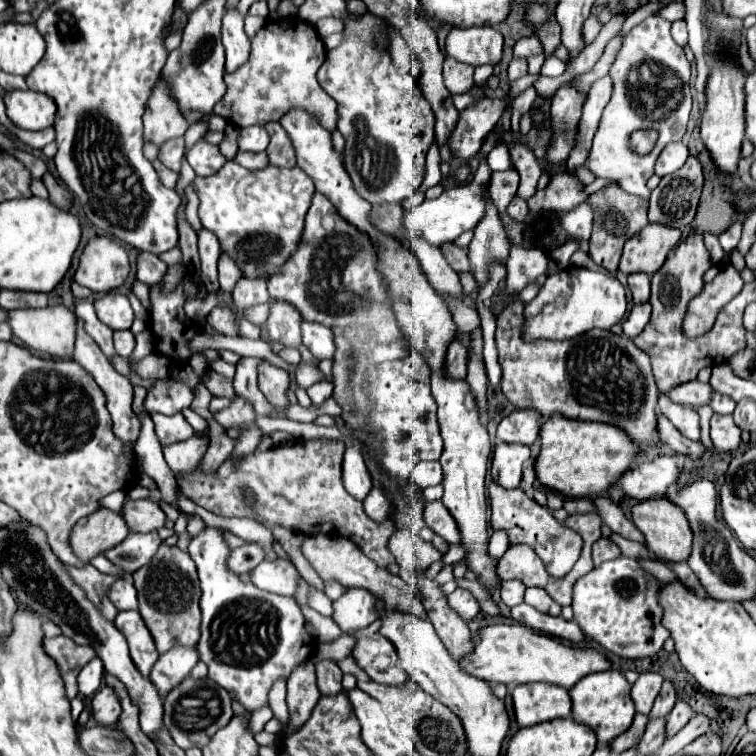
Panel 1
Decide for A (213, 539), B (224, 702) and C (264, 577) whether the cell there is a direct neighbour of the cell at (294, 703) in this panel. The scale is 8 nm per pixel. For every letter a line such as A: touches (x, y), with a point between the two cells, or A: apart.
A: touches (297, 667)
B: apart
C: apart

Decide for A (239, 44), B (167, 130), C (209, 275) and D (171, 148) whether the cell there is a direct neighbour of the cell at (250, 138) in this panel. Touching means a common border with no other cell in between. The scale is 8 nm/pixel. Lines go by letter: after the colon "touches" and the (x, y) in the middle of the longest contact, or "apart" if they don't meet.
A: apart
B: apart
C: apart
D: apart

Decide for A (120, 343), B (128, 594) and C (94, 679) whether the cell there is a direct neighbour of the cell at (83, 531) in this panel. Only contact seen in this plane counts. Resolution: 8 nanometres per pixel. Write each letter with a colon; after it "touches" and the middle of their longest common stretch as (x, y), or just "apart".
A: apart
B: apart
C: apart

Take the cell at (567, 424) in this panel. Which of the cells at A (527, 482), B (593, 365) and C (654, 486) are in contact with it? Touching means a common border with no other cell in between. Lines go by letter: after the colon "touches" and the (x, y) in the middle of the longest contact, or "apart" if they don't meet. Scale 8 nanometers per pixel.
A: touches (535, 469)
B: touches (599, 421)
C: touches (623, 475)

